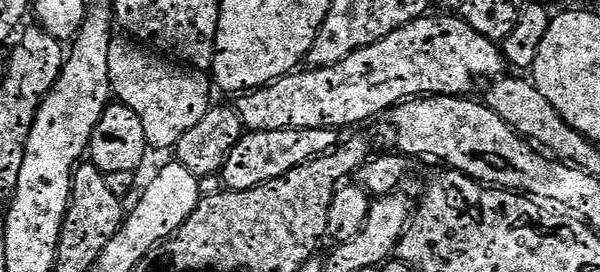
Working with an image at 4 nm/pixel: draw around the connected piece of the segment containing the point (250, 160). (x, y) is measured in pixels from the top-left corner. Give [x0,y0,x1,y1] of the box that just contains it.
[221,128,341,190]

